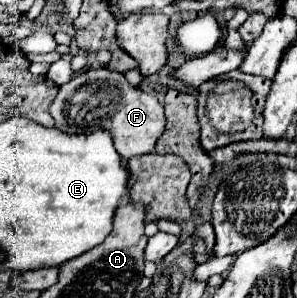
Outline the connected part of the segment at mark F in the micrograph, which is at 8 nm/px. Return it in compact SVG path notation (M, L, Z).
M94 67L88 73L78 75L70 83L62 85L48 113L54 117L54 127L68 135L106 129L112 135L114 147L122 155L122 161L128 161L134 155L152 153L166 125L164 107L156 95L128 85L122 73L110 71L106 67Z

